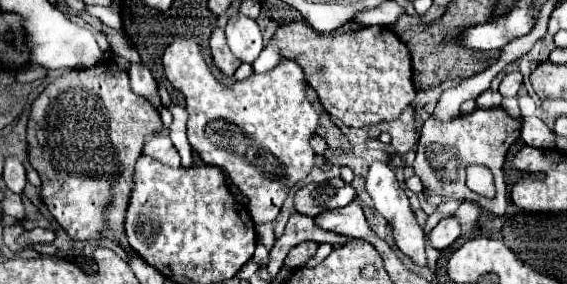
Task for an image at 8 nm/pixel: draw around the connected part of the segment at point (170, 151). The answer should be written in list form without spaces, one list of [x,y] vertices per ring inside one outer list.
[[[154,136],[154,138],[150,138],[144,144],[142,154],[146,154],[146,156],[150,156],[150,158],[154,158],[154,160],[170,166],[170,168],[180,168],[182,166],[180,164],[180,156],[178,156],[178,152],[172,146],[168,136]]]

